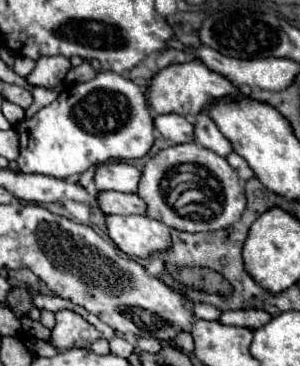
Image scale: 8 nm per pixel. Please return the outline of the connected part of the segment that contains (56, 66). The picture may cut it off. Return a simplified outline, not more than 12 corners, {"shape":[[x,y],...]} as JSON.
{"shape":[[43,56],[27,76],[41,88],[57,88],[71,62],[63,56]]}

